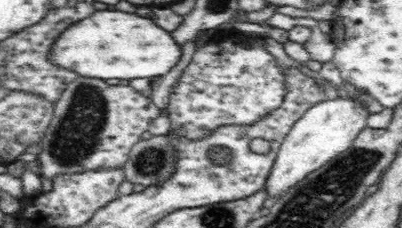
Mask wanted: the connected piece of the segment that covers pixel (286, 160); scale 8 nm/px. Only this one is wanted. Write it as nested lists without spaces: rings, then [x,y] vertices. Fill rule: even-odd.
[[[340,96],[336,99],[326,97],[324,101],[310,106],[300,120],[290,128],[281,143],[271,176],[268,177],[265,185],[266,194],[278,198],[281,193],[292,189],[294,185],[308,177],[309,173],[316,171],[327,161],[350,148],[356,136],[367,126],[369,115],[367,107],[361,101],[344,99]]]

